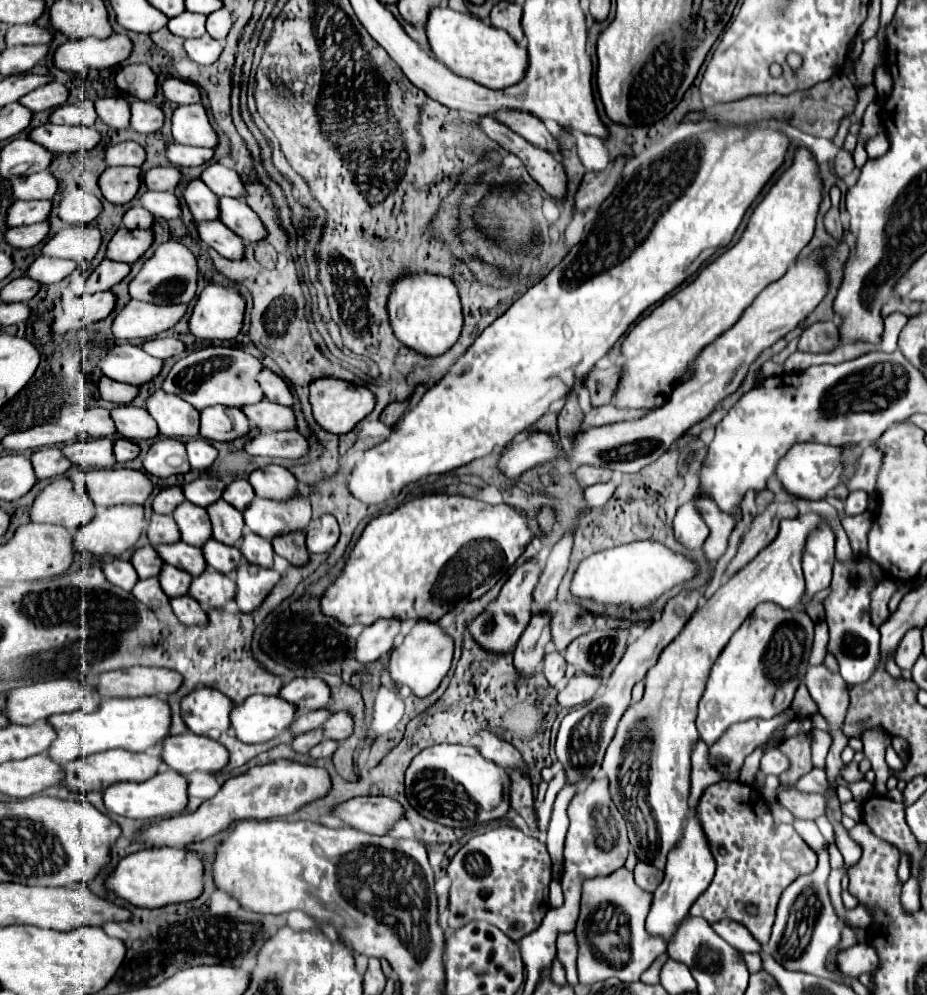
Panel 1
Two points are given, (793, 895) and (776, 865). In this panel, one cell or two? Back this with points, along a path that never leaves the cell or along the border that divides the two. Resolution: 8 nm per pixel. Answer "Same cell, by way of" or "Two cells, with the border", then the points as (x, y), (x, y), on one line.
Two cells, with the border (764, 948), (771, 938), (777, 905), (782, 892), (798, 876), (811, 874), (816, 869), (817, 853)

